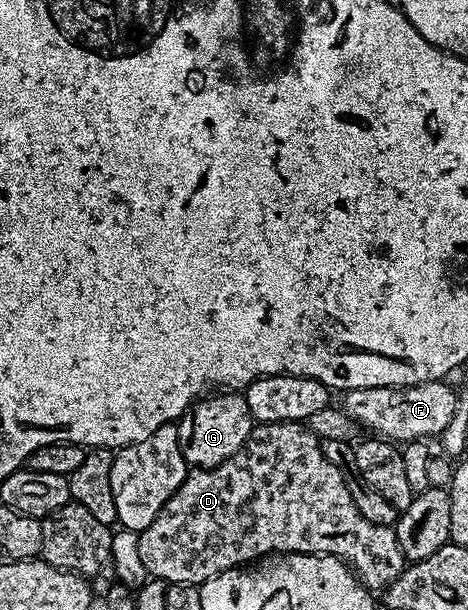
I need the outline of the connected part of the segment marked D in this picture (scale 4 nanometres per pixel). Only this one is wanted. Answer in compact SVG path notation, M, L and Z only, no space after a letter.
M292 420L282 424L257 424L253 433L247 438L245 447L241 451L231 454L231 458L227 458L227 462L219 462L219 466L214 468L192 469L186 475L185 481L179 486L179 490L175 490L175 494L171 494L171 498L163 506L163 510L159 510L155 522L151 522L151 526L147 526L147 530L143 530L138 535L137 541L139 542L139 559L148 570L150 577L154 580L160 580L166 585L191 584L200 586L206 580L218 576L220 572L254 563L263 556L287 552L306 552L309 556L339 557L353 569L357 579L369 589L370 593L377 594L389 588L391 582L395 582L395 578L399 578L399 574L403 574L403 570L407 567L403 550L399 550L396 531L390 526L379 526L367 522L367 518L363 518L363 514L359 514L359 506L355 506L355 498L351 498L351 490L347 490L344 474L334 464L327 462L317 435L310 432L304 423Z

